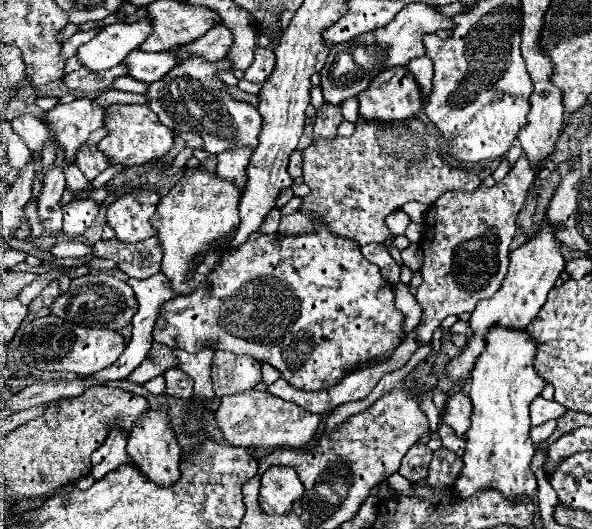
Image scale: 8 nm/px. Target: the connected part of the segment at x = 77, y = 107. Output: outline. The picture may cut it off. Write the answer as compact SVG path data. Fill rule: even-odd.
M76 99L68 105L58 103L46 111L46 121L56 133L56 141L65 149L63 167L73 163L76 149L86 143L88 135L104 125L104 109L92 105L90 99Z

